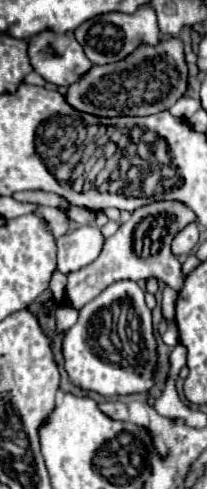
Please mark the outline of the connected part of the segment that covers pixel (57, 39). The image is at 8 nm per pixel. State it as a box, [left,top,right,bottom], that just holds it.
[29,32,93,86]

